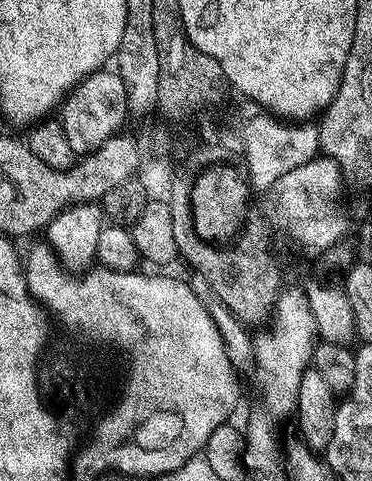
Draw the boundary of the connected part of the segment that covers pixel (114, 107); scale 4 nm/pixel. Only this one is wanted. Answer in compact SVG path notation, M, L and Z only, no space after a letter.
M104 68L94 70L87 78L71 89L70 94L61 103L61 121L65 128L65 136L69 136L69 144L73 144L76 155L91 154L101 144L116 137L123 126L123 121L129 118L125 84L119 73L114 69Z

